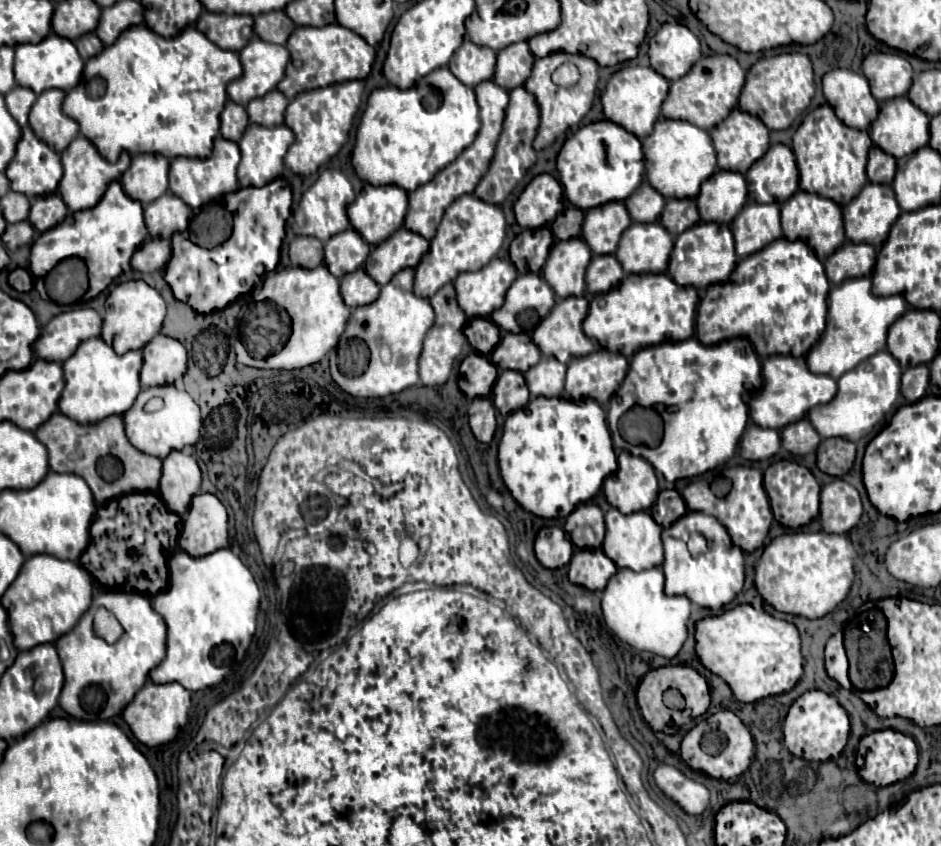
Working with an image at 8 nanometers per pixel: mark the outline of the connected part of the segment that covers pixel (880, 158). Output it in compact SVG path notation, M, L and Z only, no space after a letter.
M872 146L866 164L868 180L876 184L892 184L894 172L896 172L896 160L890 154L882 152L878 146Z

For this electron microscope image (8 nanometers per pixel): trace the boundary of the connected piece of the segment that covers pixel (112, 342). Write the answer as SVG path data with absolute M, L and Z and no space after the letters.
M128 280L118 284L106 298L106 314L100 338L114 348L114 352L122 354L128 350L140 350L146 342L150 342L162 328L162 320L166 314L166 304L158 290L148 286L142 280Z

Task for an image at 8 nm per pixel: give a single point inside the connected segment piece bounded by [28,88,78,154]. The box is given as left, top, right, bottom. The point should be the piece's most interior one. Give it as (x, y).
(49, 123)

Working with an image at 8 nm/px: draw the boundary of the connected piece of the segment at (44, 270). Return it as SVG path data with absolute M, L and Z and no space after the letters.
M114 182L110 184L102 200L94 206L94 210L88 208L86 212L72 212L62 224L40 234L40 238L32 244L30 272L32 276L46 276L60 260L78 256L90 270L90 290L86 292L84 300L92 300L102 290L106 290L114 278L130 268L130 258L142 244L142 240L145 240L146 234L148 232L142 220L142 206L126 196L120 182Z

